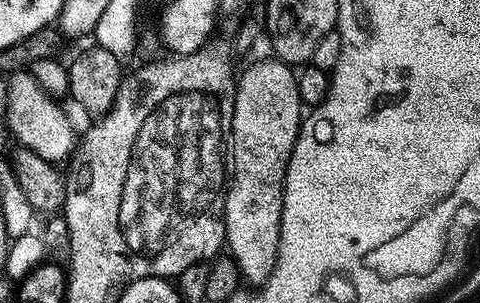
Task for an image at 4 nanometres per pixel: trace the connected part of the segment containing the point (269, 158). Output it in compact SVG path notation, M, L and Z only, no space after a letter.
M276 57L261 59L253 63L245 72L240 72L231 96L233 102L233 132L228 132L227 143L233 146L231 174L227 179L225 192L225 247L237 262L242 280L259 285L273 271L279 249L279 229L283 217L283 193L285 174L291 161L297 134L301 131L303 104L297 88L297 75L290 64L282 63Z

